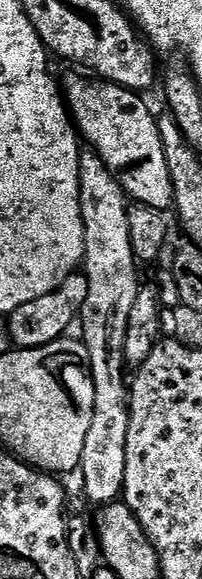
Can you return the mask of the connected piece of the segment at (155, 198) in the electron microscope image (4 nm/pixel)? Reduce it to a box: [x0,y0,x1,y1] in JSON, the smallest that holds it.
[65,77,175,210]

